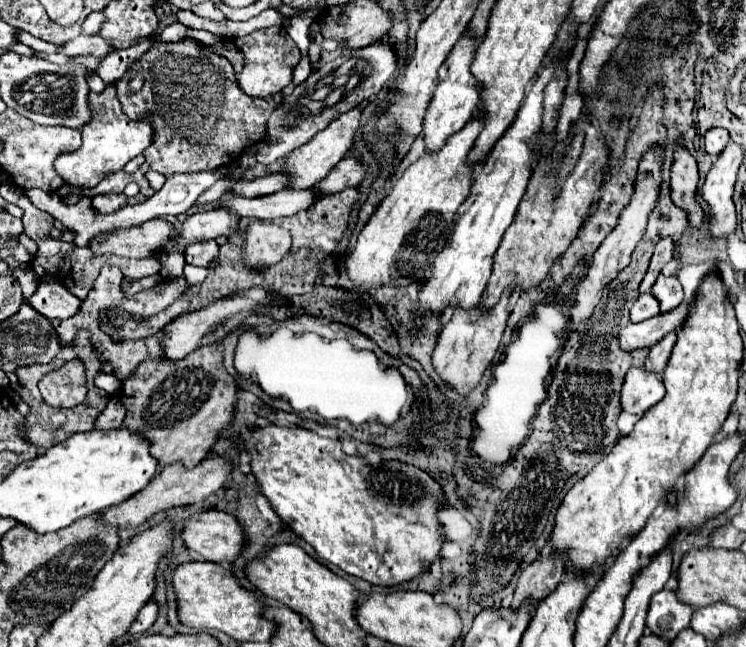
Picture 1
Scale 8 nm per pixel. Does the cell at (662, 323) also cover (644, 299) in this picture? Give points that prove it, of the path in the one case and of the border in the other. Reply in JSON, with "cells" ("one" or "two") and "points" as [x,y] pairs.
{"cells":"two","points":[[630,322],[644,322],[645,320],[648,320],[649,318],[652,318],[653,316],[656,316],[660,313]]}

